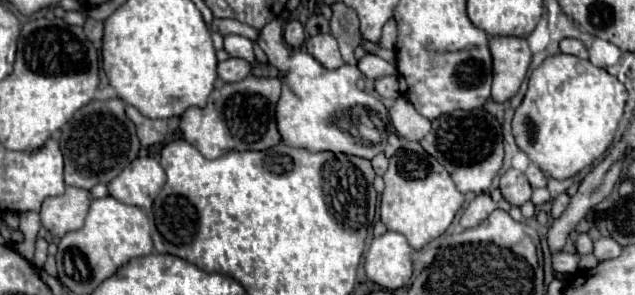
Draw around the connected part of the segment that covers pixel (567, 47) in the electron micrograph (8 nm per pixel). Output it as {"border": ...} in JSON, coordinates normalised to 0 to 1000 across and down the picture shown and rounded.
{"border":[[[890,129],[890,136],[883,136],[880,163],[883,163],[883,176],[902,183],[902,190],[912,190],[912,197],[924,197],[924,190],[928,190],[928,176],[924,176],[924,163],[918,156],[918,142],[915,142],[915,136],[906,136],[906,129]]]}

